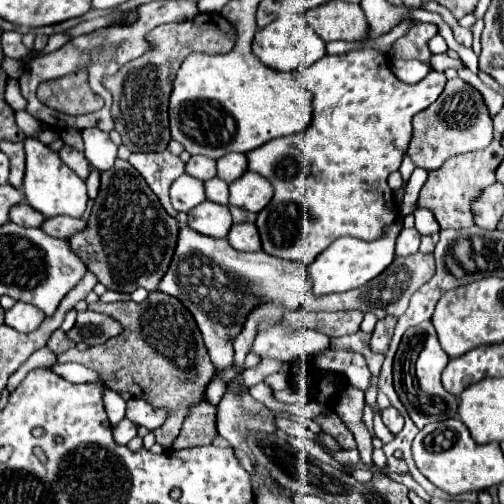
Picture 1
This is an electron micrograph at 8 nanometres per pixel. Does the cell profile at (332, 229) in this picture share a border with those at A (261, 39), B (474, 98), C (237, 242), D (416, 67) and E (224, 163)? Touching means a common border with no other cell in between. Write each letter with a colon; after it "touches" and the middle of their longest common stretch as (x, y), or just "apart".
A: touches (315, 62)
B: touches (420, 111)
C: touches (258, 234)
D: touches (401, 79)
E: touches (247, 162)

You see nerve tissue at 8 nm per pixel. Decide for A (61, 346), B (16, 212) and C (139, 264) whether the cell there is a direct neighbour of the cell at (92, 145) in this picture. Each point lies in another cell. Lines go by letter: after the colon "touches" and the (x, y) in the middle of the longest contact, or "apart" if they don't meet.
A: apart
B: apart
C: touches (109, 168)

